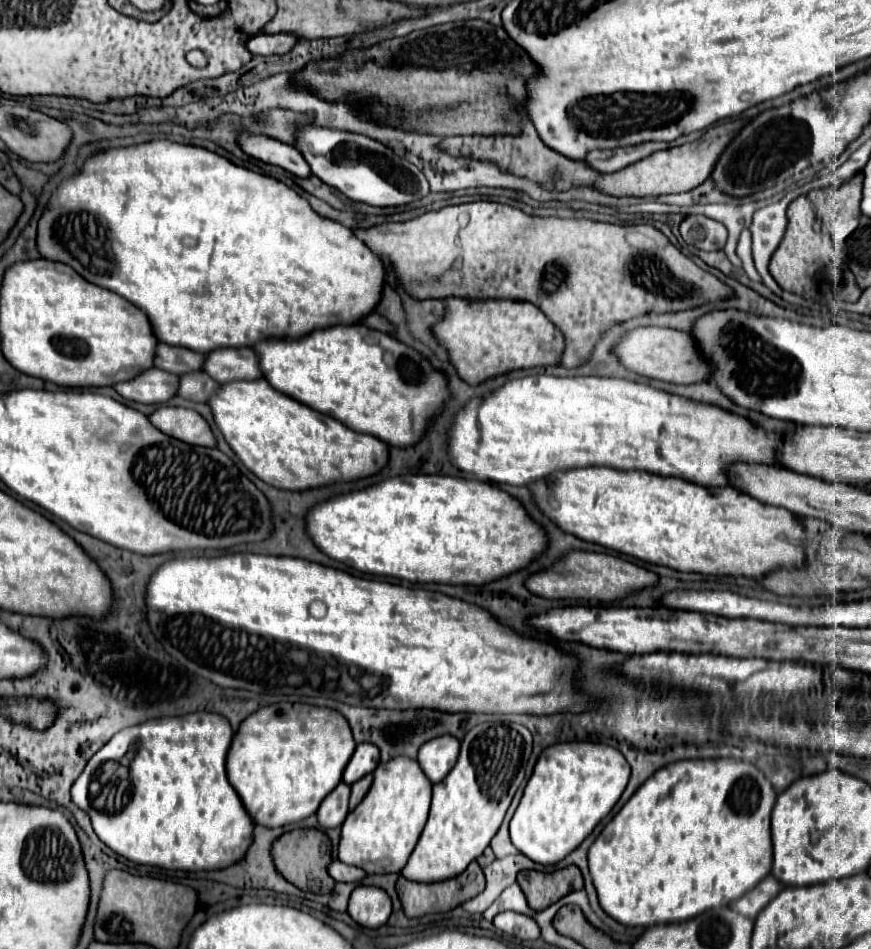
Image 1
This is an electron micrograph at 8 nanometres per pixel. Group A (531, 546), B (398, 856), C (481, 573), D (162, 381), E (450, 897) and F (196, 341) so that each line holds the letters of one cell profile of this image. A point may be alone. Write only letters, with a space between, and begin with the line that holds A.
A C
B
D
E
F

